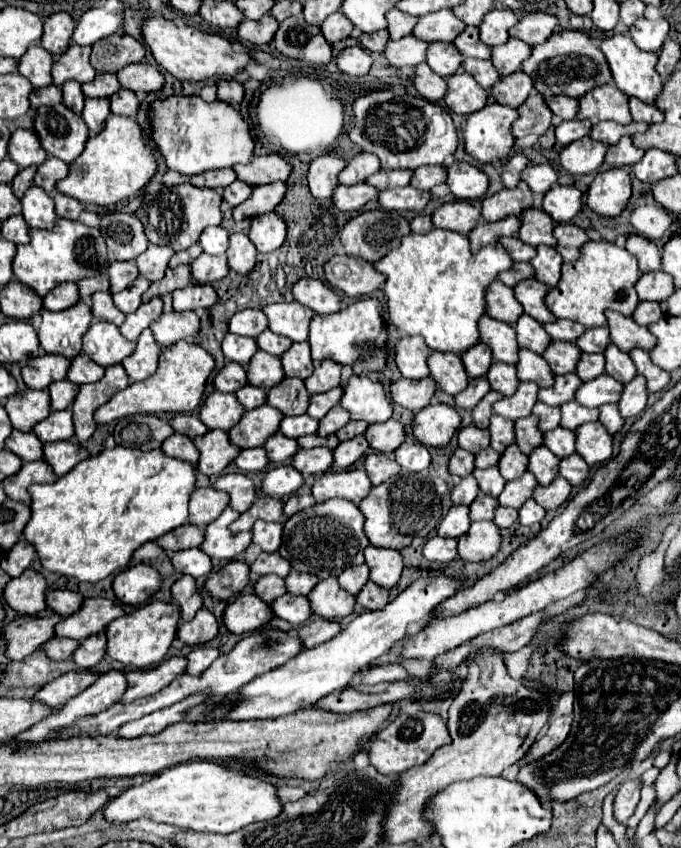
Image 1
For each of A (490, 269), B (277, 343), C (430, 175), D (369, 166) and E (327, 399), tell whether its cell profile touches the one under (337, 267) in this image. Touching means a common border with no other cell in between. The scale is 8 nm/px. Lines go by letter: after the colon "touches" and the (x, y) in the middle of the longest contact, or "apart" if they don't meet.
A: touches (377, 269)
B: apart
C: apart
D: apart
E: apart

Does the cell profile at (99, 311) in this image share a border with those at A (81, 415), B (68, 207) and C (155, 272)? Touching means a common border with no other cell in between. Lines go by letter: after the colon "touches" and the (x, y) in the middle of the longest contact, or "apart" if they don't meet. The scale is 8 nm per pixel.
A: apart
B: apart
C: apart

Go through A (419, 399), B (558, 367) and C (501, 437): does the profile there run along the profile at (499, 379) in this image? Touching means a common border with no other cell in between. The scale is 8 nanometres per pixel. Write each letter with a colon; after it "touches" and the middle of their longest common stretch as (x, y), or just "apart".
A: apart
B: apart
C: apart

